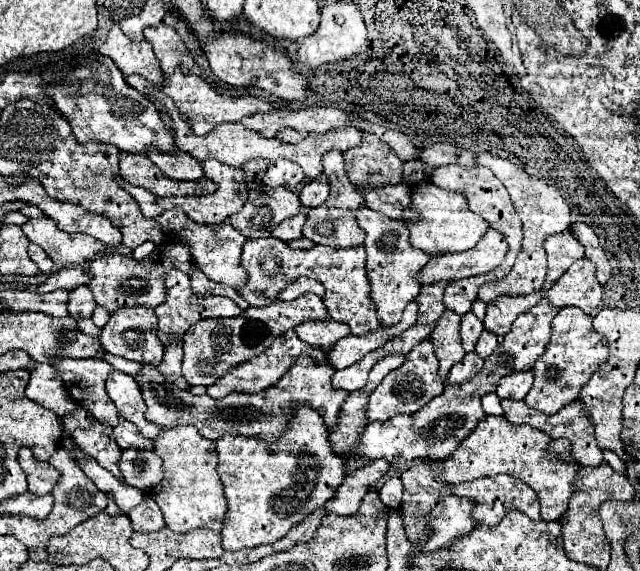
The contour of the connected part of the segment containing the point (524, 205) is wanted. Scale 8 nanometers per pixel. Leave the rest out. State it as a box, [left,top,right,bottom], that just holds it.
[477,152,571,304]

